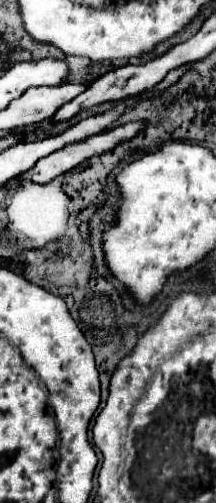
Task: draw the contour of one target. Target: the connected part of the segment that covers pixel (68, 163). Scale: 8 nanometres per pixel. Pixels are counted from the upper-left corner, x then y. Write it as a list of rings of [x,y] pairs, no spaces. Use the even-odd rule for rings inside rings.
[[[134,121],[134,123],[124,123],[120,127],[114,127],[106,133],[92,135],[80,143],[66,145],[60,151],[54,151],[46,159],[40,159],[26,175],[20,175],[18,179],[32,179],[34,183],[50,183],[58,175],[78,167],[90,157],[102,155],[106,151],[112,151],[116,145],[130,141],[134,135],[138,135],[146,127],[146,121]]]

